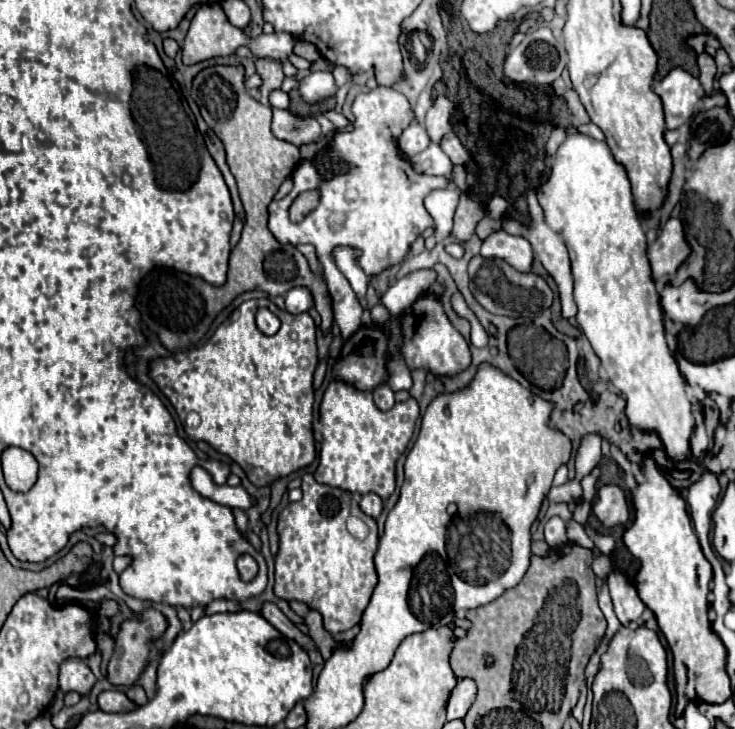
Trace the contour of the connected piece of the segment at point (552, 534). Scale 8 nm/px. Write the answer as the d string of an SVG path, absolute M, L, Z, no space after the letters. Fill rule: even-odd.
M553 516L547 524L545 524L545 542L551 548L563 546L567 542L567 534L565 534L565 522L559 516Z

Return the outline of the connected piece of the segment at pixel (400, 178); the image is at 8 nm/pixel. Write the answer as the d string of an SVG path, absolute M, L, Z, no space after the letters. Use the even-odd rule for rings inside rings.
M377 86L375 90L367 92L367 94L359 94L357 96L357 120L353 124L351 132L335 132L331 144L327 144L323 148L325 160L331 166L333 174L325 174L323 170L319 170L317 160L301 160L295 170L293 170L293 190L283 198L283 200L273 200L269 204L269 230L273 232L273 236L277 238L277 242L281 244L313 244L317 248L317 258L323 266L323 278L327 282L327 290L331 296L331 304L333 304L333 320L341 330L341 336L347 340L359 326L361 326L361 314L363 308L359 304L359 300L355 298L355 292L351 290L349 284L343 284L341 272L335 266L333 260L333 250L337 246L349 246L349 248L357 248L359 250L359 266L365 266L367 274L377 274L387 266L399 264L403 260L403 256L407 254L407 250L411 248L411 244L415 242L415 238L425 230L435 226L433 218L429 216L429 212L423 206L425 196L431 190L437 188L447 188L449 186L449 178L445 176L425 176L413 170L413 166L409 164L409 160L403 158L401 150L399 150L399 136L401 132L413 122L413 110L407 102L407 98L403 94L399 94L393 88L385 88L385 86ZM307 190L319 190L319 206L307 214L301 222L293 224L289 220L289 206L291 202Z

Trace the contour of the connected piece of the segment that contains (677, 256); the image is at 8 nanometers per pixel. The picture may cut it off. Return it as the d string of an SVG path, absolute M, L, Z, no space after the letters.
M669 218L661 236L647 250L653 278L675 276L677 268L689 258L689 244L685 244L685 232L679 218Z

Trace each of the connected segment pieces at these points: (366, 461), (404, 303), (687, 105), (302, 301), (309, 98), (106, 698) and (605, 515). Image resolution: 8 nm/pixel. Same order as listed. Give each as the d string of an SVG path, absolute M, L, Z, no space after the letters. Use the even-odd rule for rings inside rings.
M331 382L325 390L319 412L323 424L323 444L315 480L347 492L375 492L387 500L395 490L395 460L405 452L415 430L419 416L417 402L409 398L407 402L397 402L391 410L381 412L373 402L371 392Z
M417 270L407 274L405 278L397 280L389 290L383 294L381 302L383 306L393 314L399 316L405 308L409 308L417 296L429 290L429 286L435 282L437 274L435 270Z
M673 68L657 86L655 92L663 100L665 124L669 130L683 126L703 96L701 82L683 68Z
M291 288L285 296L285 306L287 306L287 312L301 314L313 306L313 298L307 288Z
M327 70L325 72L311 72L309 76L305 76L299 82L299 92L301 92L305 102L315 104L315 102L335 94L337 86L335 86L335 80L333 80L331 72L327 72Z
M105 690L99 694L99 708L103 712L131 712L139 706L133 700L129 700L127 694L121 690Z
M607 484L597 490L597 500L593 504L593 514L601 520L605 528L623 526L629 520L629 506L625 494L619 486Z

